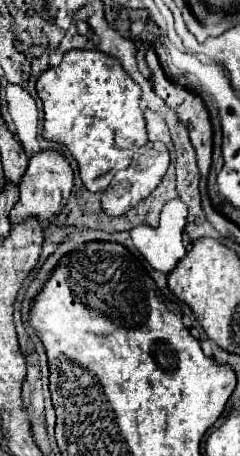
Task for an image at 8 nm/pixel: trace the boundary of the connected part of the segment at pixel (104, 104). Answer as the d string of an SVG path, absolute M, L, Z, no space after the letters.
M69 50L61 64L55 68L45 70L37 80L37 96L43 102L43 138L51 142L63 144L71 156L77 160L81 170L81 180L89 192L103 192L113 174L117 170L125 170L131 164L133 154L149 142L145 130L143 110L139 106L141 90L139 84L131 80L131 76L121 68L119 60L97 52L97 50Z

